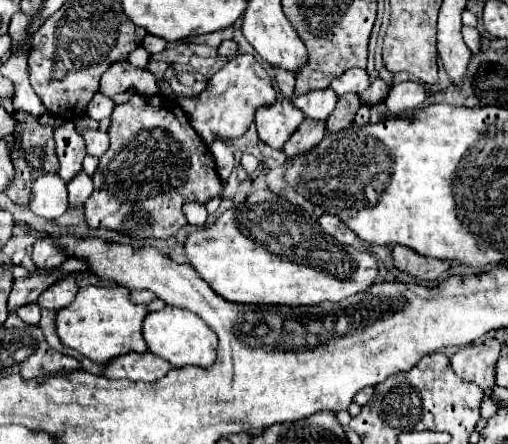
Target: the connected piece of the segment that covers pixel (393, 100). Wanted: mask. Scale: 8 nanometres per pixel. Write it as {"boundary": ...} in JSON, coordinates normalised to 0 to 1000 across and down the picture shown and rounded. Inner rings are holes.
{"boundary":[[[785,185],[774,189],[766,203],[766,216],[758,225],[770,257],[793,257],[797,248],[813,248],[833,234],[841,221],[841,203],[829,185]]]}

